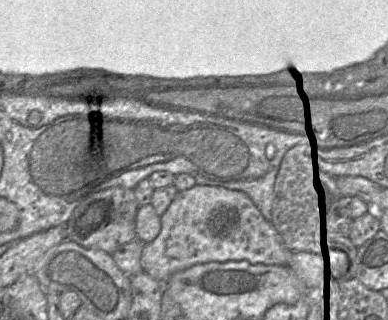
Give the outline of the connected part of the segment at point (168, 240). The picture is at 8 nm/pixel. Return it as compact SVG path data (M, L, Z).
M195 185L178 192L167 211L161 216L161 231L151 242L144 243L141 255L142 272L164 284L173 274L196 264L246 260L252 264L286 265L293 255L281 236L251 198L242 191L220 186Z

